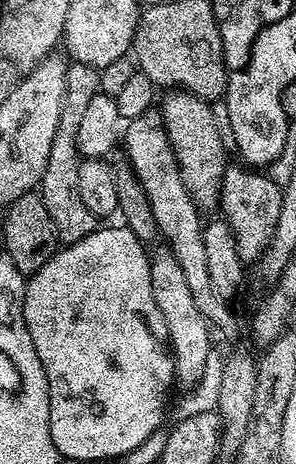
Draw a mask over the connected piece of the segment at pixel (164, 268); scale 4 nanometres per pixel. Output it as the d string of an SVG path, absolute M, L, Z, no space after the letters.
M170 253L154 254L151 266L153 269L153 296L163 313L169 330L169 346L173 353L176 382L194 385L203 377L203 369L211 352L211 346L209 346L211 327L200 315L198 309L195 309L194 298L191 297L183 269L179 267L179 262L175 257Z

